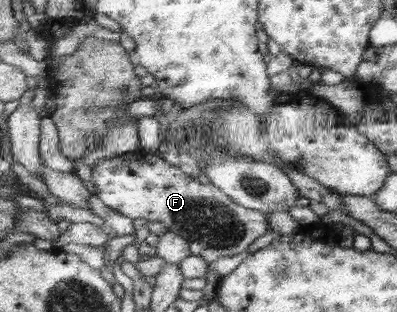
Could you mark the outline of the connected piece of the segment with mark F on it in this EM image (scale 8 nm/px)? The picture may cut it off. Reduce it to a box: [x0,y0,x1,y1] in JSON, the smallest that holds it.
[93,148,272,264]

